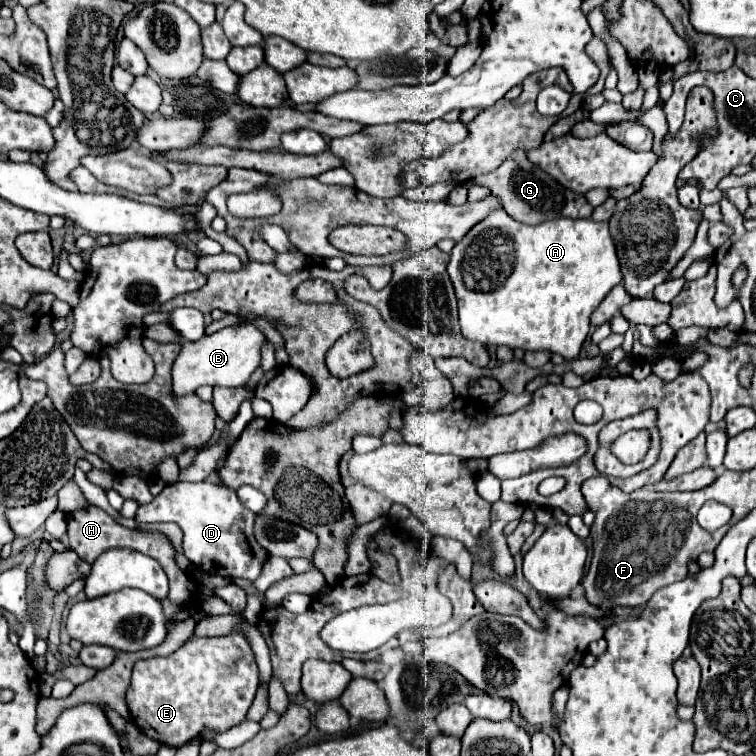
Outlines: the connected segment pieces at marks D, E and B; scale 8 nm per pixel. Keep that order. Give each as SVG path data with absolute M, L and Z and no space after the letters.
M175 482L165 486L165 490L145 506L139 506L135 520L139 524L153 524L153 522L175 522L183 530L183 554L193 562L197 568L205 570L207 574L219 574L227 578L249 578L255 580L261 574L261 568L267 560L267 552L257 544L251 534L251 512L243 508L235 490L223 484L211 482Z
M233 630L219 638L191 638L177 652L165 658L137 660L133 666L131 684L127 690L127 706L133 724L159 744L181 748L189 742L203 742L205 732L225 732L245 720L245 714L255 698L259 684L259 670L247 636L241 630Z
M235 324L197 342L185 342L173 364L173 392L177 396L195 392L199 386L243 386L261 364L265 334L255 324Z

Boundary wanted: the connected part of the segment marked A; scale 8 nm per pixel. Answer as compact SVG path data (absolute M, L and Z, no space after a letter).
M495 208L455 244L447 274L455 286L459 324L465 338L485 346L549 350L561 354L565 360L575 360L579 356L589 334L591 312L623 280L617 248L607 222L595 222L591 218L557 218L527 226L513 220L503 208Z

